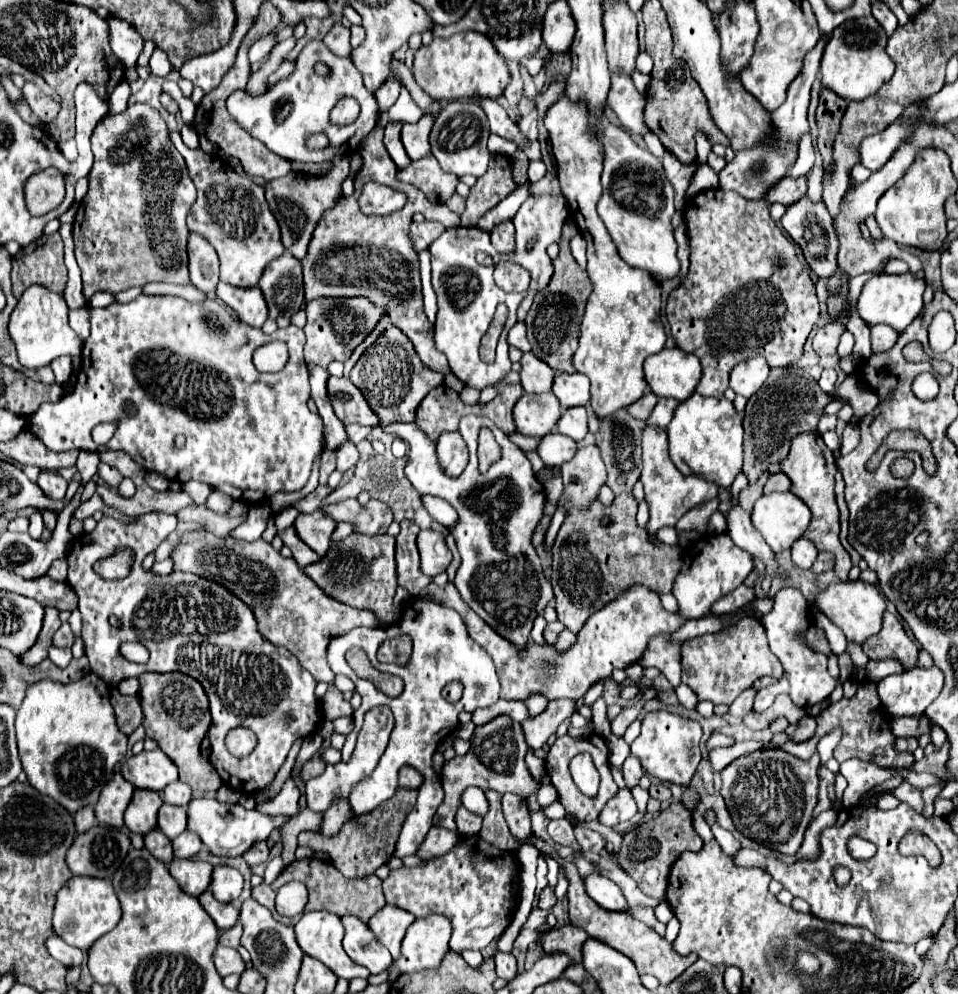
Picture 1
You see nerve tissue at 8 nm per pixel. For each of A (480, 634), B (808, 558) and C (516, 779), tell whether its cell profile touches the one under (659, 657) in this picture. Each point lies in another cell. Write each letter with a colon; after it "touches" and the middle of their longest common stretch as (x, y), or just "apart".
A: touches (650, 640)
B: apart
C: apart

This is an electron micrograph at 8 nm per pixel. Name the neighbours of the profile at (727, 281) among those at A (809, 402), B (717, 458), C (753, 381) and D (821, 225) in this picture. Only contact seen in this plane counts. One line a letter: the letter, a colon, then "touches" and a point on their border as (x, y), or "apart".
A: touches (782, 366)
B: touches (708, 396)
C: touches (748, 358)
D: touches (796, 245)

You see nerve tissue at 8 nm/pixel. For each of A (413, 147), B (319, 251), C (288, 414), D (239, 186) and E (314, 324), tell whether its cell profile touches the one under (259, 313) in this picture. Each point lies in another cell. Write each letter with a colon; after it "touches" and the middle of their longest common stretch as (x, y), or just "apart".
A: apart
B: apart
C: touches (236, 315)
D: touches (238, 286)
E: apart

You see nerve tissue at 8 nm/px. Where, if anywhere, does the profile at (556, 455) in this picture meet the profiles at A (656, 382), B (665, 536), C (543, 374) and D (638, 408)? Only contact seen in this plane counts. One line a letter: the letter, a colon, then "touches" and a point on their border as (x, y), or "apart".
A: apart
B: apart
C: apart
D: apart

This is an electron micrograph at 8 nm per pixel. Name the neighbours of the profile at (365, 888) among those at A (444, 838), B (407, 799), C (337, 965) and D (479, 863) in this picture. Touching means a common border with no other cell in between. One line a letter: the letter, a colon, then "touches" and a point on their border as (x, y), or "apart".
A: apart
B: touches (344, 874)
C: touches (324, 910)
D: touches (383, 893)

